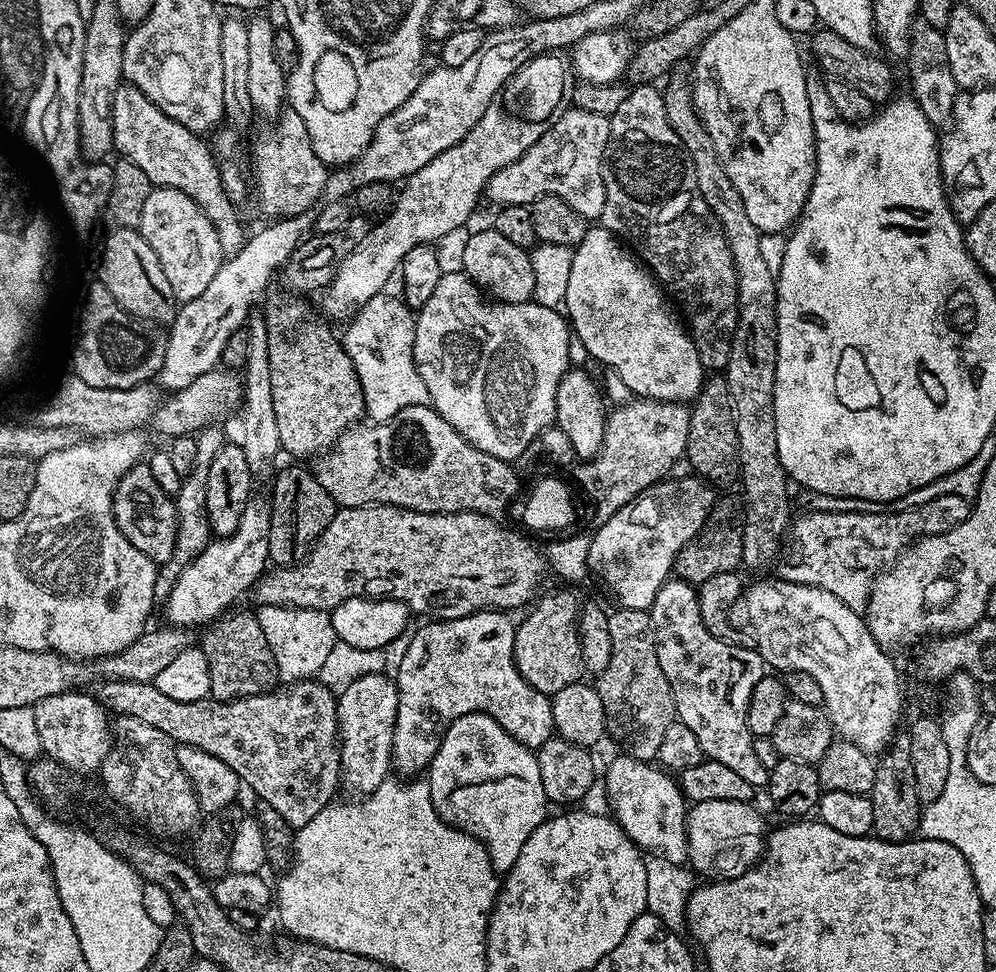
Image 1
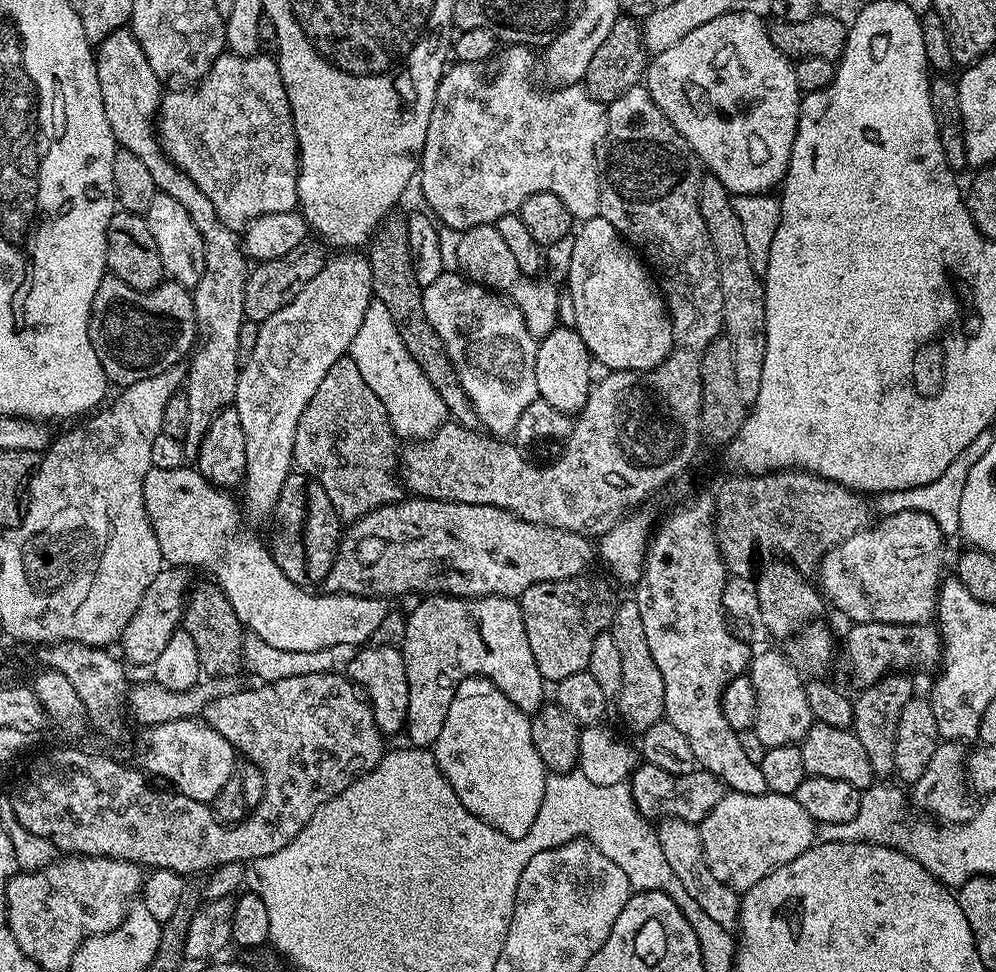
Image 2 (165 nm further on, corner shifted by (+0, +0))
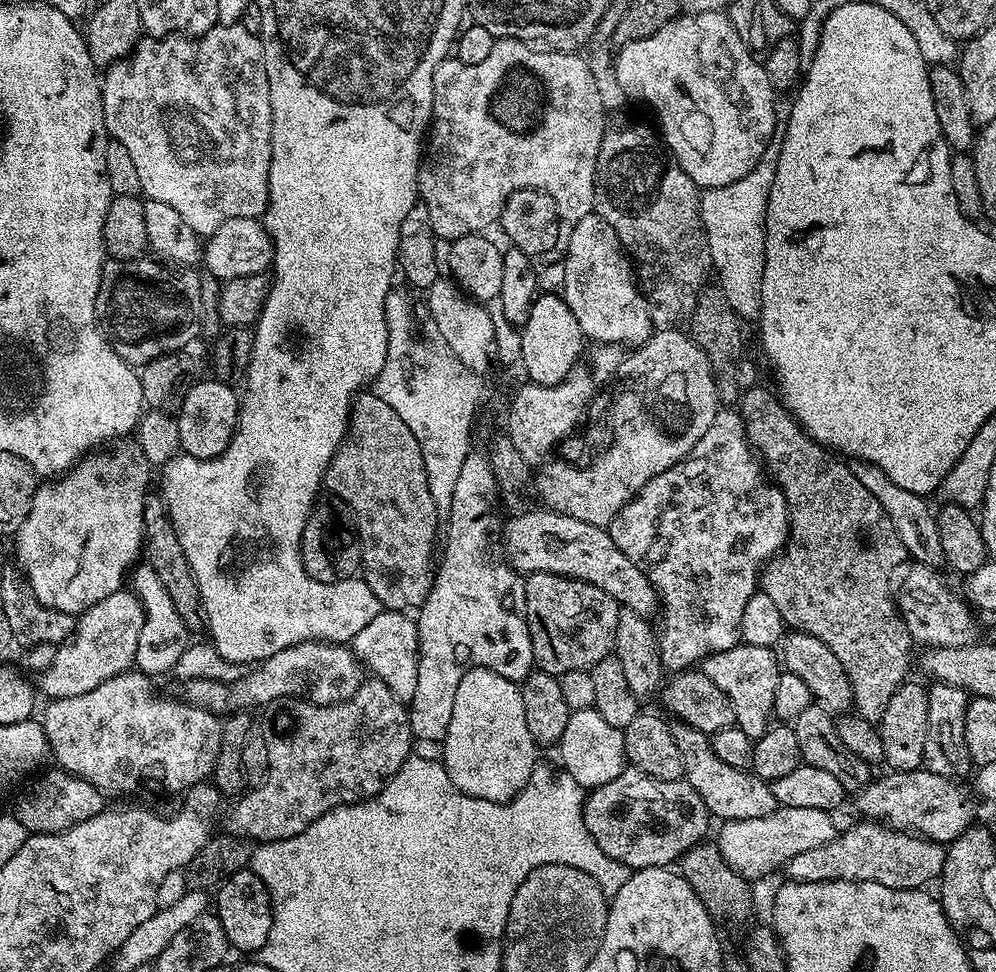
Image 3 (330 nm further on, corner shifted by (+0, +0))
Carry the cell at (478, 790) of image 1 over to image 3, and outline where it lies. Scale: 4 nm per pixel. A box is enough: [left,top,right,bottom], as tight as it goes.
[442,668,538,804]

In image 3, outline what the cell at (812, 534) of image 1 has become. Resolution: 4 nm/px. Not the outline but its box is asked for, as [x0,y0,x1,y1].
[898,562,977,648]

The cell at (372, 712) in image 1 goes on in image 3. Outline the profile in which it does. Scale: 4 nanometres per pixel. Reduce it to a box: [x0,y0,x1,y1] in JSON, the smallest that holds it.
[350,610,418,702]

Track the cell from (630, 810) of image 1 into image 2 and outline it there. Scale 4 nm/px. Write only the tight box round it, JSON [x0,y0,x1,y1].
[658,818,740,930]

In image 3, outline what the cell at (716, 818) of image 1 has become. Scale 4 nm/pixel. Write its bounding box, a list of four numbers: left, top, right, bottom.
[714,807,838,882]

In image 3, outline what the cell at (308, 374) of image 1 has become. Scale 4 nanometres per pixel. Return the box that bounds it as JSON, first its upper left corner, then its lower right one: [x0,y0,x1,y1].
[322,391,438,612]

